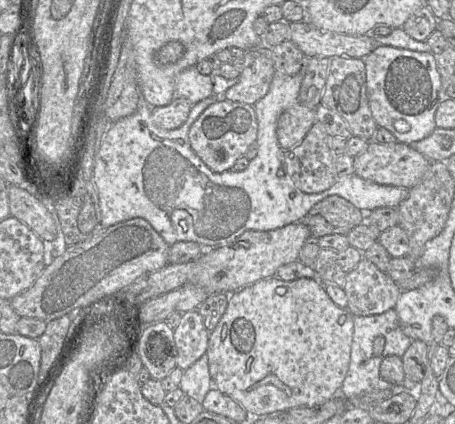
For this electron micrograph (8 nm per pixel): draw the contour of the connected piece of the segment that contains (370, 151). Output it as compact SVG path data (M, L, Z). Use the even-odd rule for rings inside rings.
M370 141L364 152L354 158L355 175L380 185L405 188L407 190L420 182L431 162L410 145L395 142L379 144Z

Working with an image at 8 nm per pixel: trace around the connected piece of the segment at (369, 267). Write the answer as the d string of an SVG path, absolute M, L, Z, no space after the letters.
M365 258L347 273L343 289L347 297L346 309L353 316L382 314L395 307L402 292L387 273Z

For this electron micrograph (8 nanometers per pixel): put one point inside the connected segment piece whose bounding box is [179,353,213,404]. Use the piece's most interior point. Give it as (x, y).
(196, 382)

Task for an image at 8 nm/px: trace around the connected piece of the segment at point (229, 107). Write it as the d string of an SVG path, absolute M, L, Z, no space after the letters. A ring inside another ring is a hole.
M216 98L190 126L188 137L195 154L214 172L231 170L236 160L257 139L258 123L253 105Z

